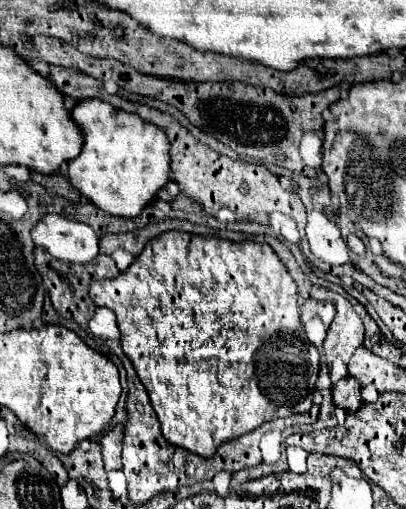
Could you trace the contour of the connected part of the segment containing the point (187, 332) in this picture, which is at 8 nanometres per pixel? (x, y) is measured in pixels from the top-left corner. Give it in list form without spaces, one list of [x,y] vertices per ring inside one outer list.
[[[171,230],[171,232],[165,232],[153,238],[149,244],[145,244],[143,252],[135,258],[135,262],[125,272],[121,272],[117,278],[93,282],[89,288],[89,296],[95,302],[95,306],[105,306],[115,312],[117,326],[121,330],[121,348],[125,356],[131,360],[139,380],[147,388],[151,406],[157,412],[165,440],[169,440],[173,446],[185,448],[203,458],[211,458],[223,442],[235,440],[269,420],[309,412],[313,404],[311,398],[315,392],[315,382],[317,382],[317,372],[319,372],[319,352],[307,340],[303,324],[299,320],[297,286],[293,278],[289,276],[287,268],[283,266],[283,262],[277,258],[277,254],[267,244],[229,242],[229,240],[215,238],[215,236],[199,236],[199,234]]]

